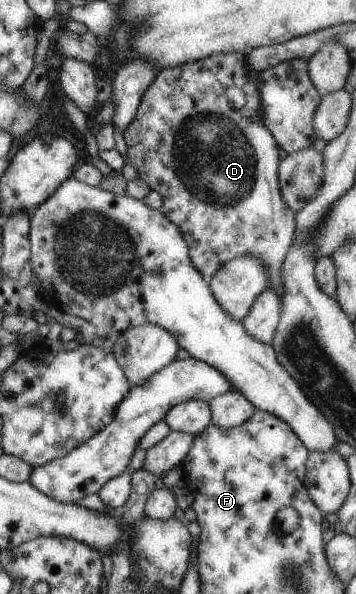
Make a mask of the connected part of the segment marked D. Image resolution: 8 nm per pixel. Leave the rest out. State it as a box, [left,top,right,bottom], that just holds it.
[123,52,295,298]

